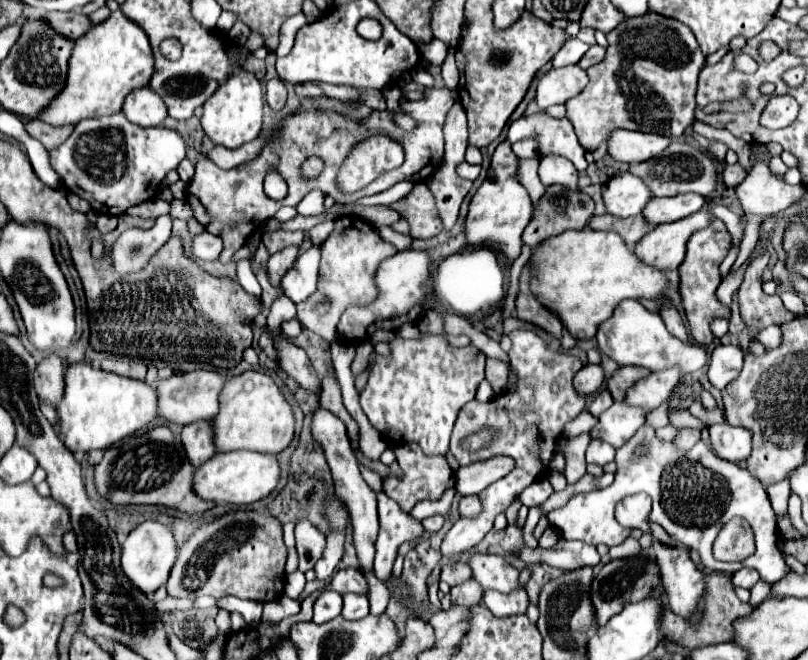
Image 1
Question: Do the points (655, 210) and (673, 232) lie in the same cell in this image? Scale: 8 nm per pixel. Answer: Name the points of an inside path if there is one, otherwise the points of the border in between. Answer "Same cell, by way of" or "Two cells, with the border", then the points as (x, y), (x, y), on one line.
Two cells, with the border (651, 228), (669, 222), (676, 222), (677, 220), (681, 220), (681, 218), (686, 218), (687, 216), (690, 216), (691, 214), (698, 212), (706, 203)

